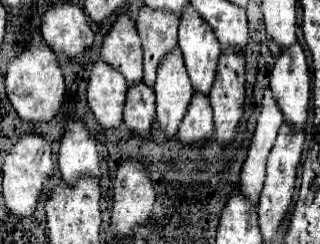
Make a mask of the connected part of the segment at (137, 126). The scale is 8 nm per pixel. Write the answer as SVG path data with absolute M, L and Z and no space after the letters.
M140 82L138 86L128 90L124 106L124 124L132 134L148 138L154 118L156 118L154 90L148 88L144 82Z

